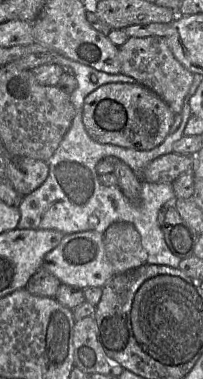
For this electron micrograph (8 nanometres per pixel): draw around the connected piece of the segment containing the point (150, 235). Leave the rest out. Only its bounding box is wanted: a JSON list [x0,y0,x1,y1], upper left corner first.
[18,117,181,268]

